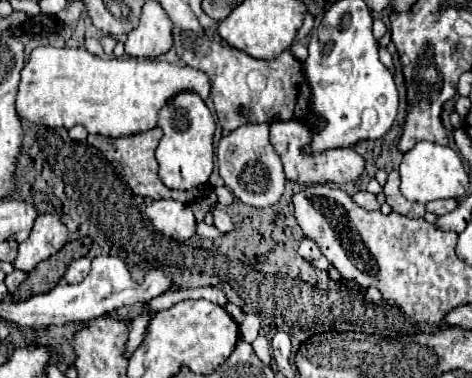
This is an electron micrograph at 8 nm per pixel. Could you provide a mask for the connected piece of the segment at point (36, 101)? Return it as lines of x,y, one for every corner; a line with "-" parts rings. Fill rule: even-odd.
36,47
20,71
16,113
36,125
66,129
84,125
88,133
122,137
154,129
158,111
184,89
194,89
202,99
208,99
210,81
206,73
174,63
118,57
98,59
84,47

